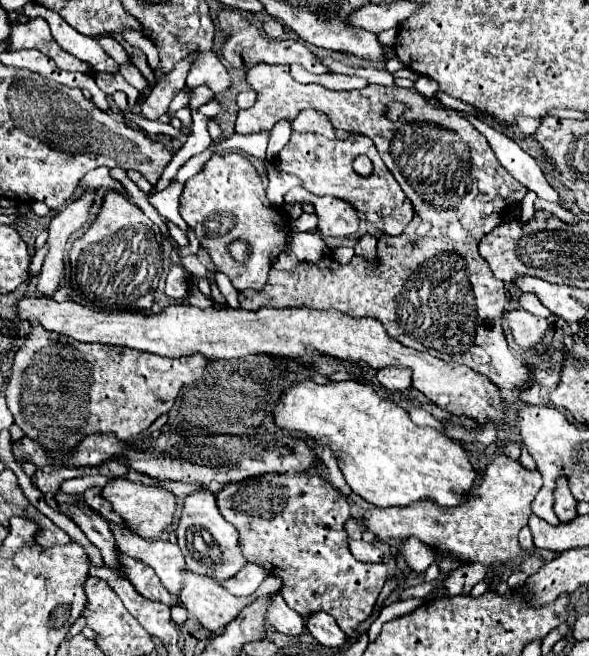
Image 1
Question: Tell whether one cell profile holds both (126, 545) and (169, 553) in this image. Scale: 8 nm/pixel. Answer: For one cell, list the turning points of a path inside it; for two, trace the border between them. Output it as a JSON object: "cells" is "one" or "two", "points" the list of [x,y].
{"cells":"one","points":[[147,549]]}

